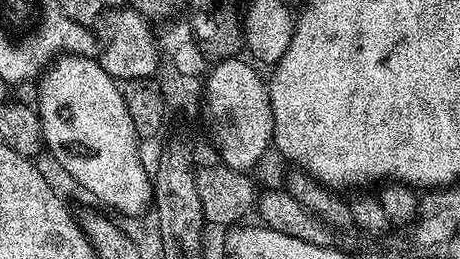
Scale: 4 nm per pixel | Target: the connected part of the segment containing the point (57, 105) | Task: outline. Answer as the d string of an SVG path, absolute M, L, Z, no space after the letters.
M61 54L51 61L45 67L42 75L39 77L38 85L40 89L36 92L36 102L34 101L34 108L39 113L41 134L43 136L43 143L46 148L52 151L52 156L89 192L92 196L97 196L102 203L108 208L113 208L116 212L121 212L124 216L140 216L144 211L149 211L150 205L153 203L152 198L152 180L150 179L150 172L144 169L144 164L140 161L140 148L138 137L134 130L134 122L130 122L130 113L126 111L126 102L124 101L124 93L121 85L112 79L110 74L106 74L106 70L102 70L99 59L92 60L85 54Z

